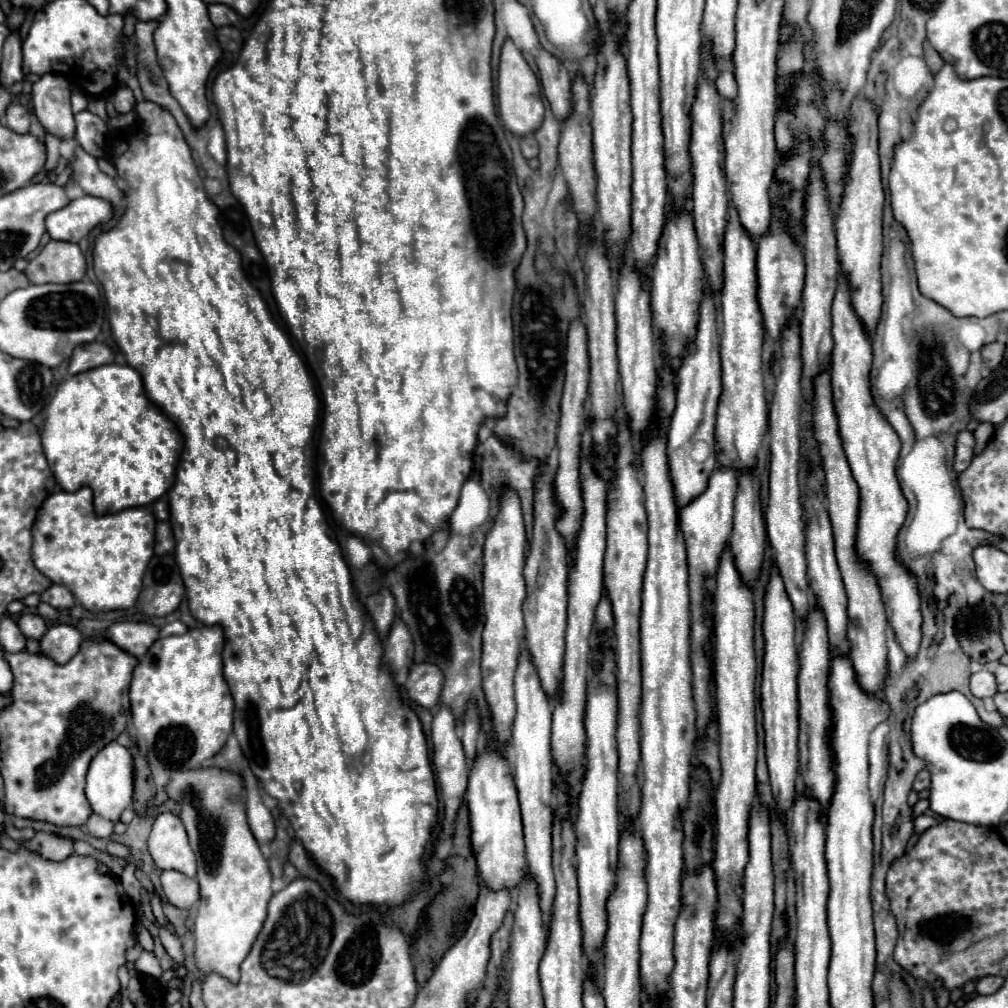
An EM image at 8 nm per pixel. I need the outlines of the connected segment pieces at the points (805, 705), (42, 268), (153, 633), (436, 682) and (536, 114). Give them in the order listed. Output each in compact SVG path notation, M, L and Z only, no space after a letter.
M810 607L808 615L798 625L800 651L798 651L798 701L800 701L800 767L808 793L816 797L822 807L828 807L834 791L832 753L828 749L830 731L830 705L828 705L828 669L830 669L830 641L824 613L818 607Z
M50 241L38 257L34 257L26 267L26 277L30 283L72 283L82 281L86 275L86 259L76 243Z
M122 621L122 623L114 623L112 627L108 627L106 637L120 645L120 649L132 653L134 657L142 657L150 645L158 639L160 629L154 627L152 623L144 623L144 621Z
M414 663L406 681L406 691L412 701L416 701L422 707L428 707L430 711L436 709L440 701L444 685L444 673L434 663Z
M508 37L502 45L500 55L500 71L498 71L498 109L500 119L508 131L512 131L516 137L524 137L528 133L534 133L544 119L544 105L540 97L540 85L538 77L522 57L522 51L514 45L514 41Z

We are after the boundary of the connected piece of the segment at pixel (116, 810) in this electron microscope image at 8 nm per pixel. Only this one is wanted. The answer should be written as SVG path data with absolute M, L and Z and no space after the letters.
M112 741L112 745L106 745L90 763L88 775L86 775L86 797L94 809L94 813L108 817L110 821L118 821L120 813L132 805L134 797L134 759L132 753L120 745L118 741Z

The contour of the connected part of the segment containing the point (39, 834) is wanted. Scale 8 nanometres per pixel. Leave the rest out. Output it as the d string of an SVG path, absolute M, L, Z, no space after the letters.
M36 831L36 835L26 845L32 851L40 851L42 857L50 861L62 861L74 851L74 841L70 837L58 837L48 831Z

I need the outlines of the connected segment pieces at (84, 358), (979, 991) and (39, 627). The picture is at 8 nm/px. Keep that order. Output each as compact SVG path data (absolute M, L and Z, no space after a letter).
M100 341L88 343L88 345L80 345L74 349L74 355L70 359L70 373L82 373L106 363L114 363L114 351Z
M982 977L982 979L976 983L974 993L976 993L976 995L992 995L992 993L996 993L996 991L1002 987L1002 983L1004 983L1002 977Z
M24 613L18 617L18 627L26 637L34 637L40 639L46 633L46 621L40 615L34 613Z

